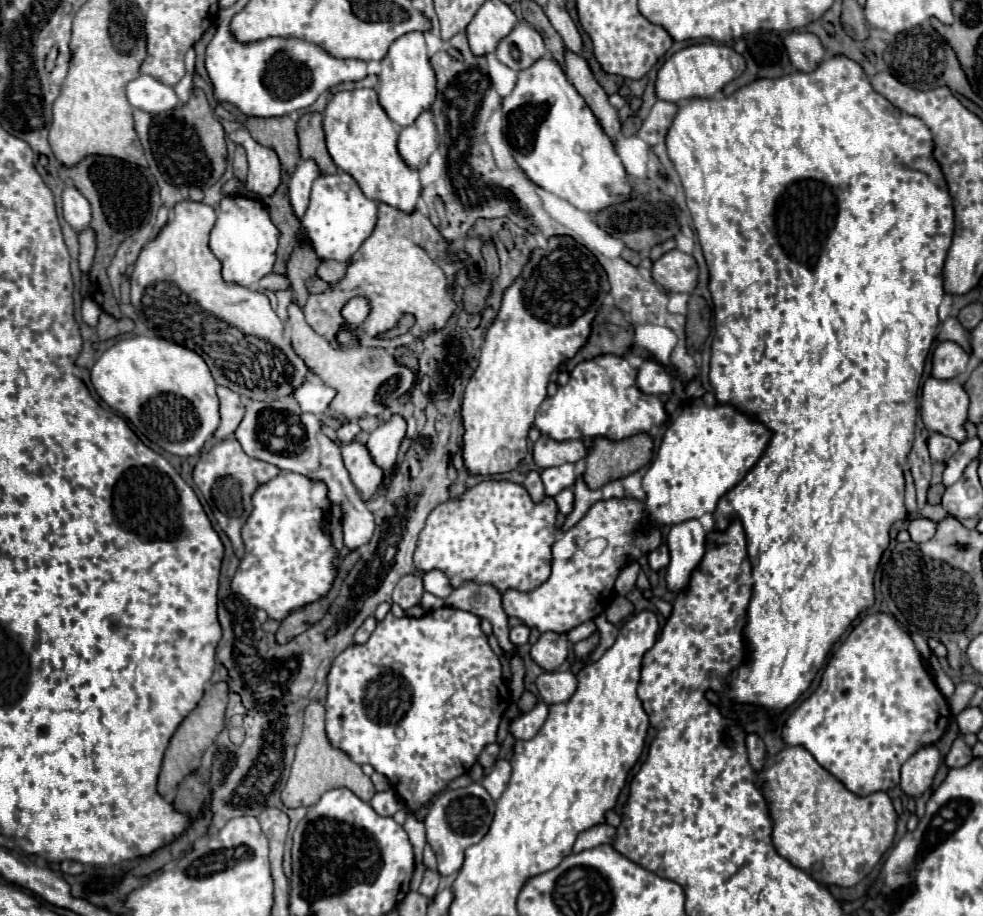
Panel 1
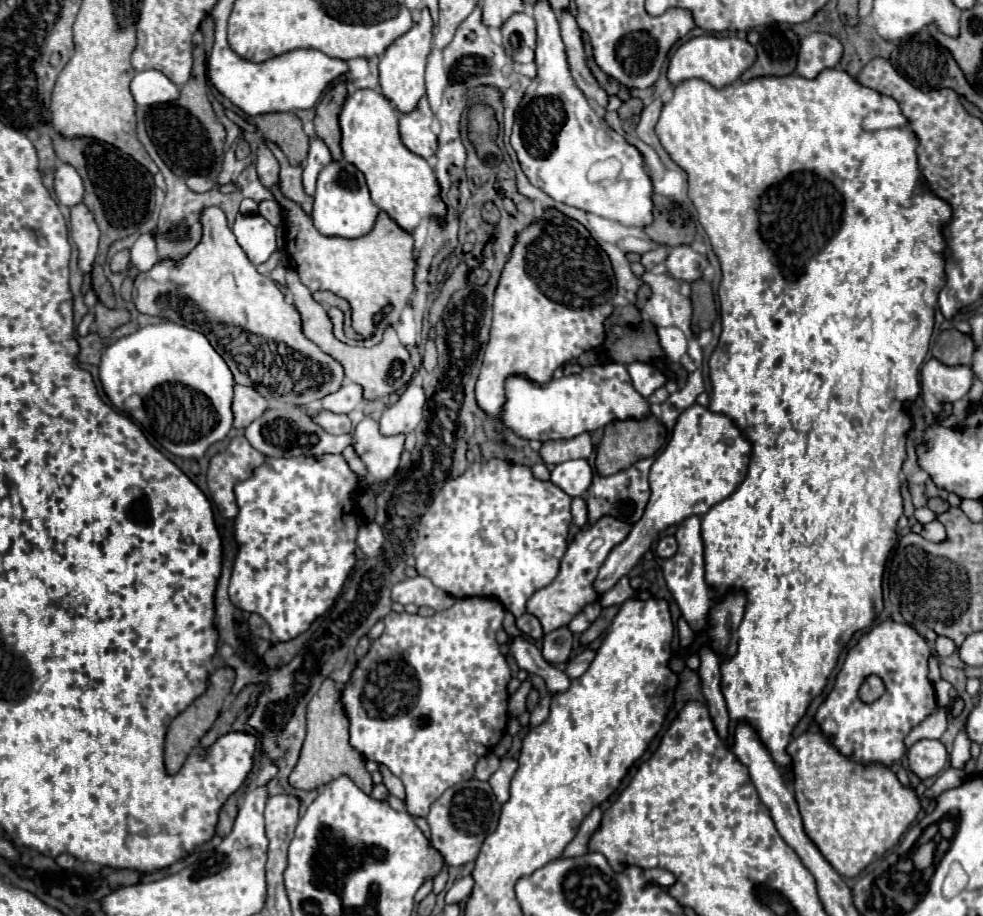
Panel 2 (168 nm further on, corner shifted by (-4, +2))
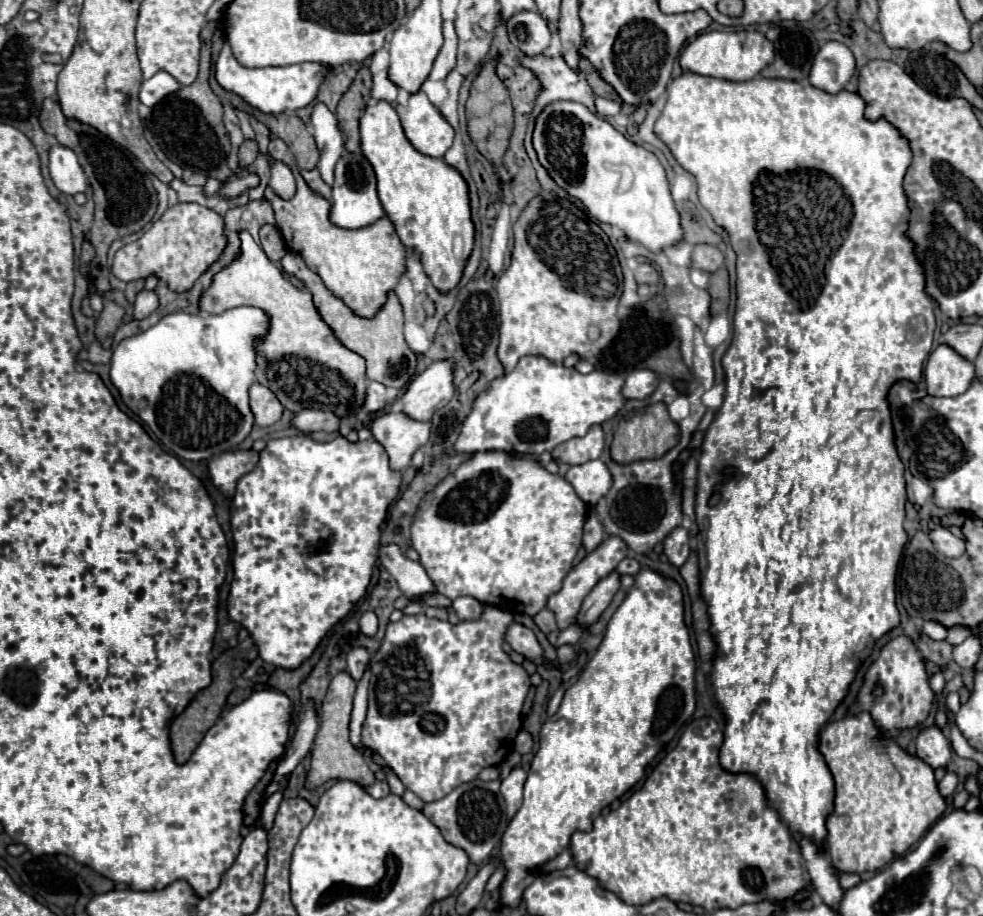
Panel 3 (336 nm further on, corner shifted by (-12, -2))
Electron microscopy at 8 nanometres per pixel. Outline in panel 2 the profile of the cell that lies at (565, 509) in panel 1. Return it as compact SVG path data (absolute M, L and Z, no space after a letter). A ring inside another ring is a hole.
M574 497L572 499L572 521L578 525L578 527L584 527L586 525L586 503L582 497Z

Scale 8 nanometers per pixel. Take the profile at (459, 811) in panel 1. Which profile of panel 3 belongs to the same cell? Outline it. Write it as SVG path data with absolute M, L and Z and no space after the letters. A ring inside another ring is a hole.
M480 779L462 783L446 797L432 801L432 803L424 803L422 813L440 829L440 833L444 835L444 839L448 843L464 849L468 853L470 861L476 865L484 863L492 855L494 847L498 845L498 841L502 839L502 835L508 827L506 803L500 793L500 779L488 781L488 783L480 781Z

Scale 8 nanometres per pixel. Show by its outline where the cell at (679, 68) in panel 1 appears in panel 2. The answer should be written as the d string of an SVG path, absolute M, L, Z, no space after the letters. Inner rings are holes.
M702 35L686 41L676 49L668 63L668 81L676 87L678 83L698 77L708 81L712 87L722 89L730 83L734 83L756 59L756 49L738 37L712 37L712 35Z

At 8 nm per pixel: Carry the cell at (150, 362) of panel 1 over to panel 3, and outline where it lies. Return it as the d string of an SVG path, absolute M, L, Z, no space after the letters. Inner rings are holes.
M236 307L220 315L190 315L184 311L170 313L148 331L120 341L112 353L110 379L120 391L122 401L136 415L144 413L144 423L168 453L188 461L206 461L240 445L252 431L254 415L248 405L248 389L256 381L254 341L262 339L268 329L270 317L258 307ZM142 399L146 401L144 411L140 409Z

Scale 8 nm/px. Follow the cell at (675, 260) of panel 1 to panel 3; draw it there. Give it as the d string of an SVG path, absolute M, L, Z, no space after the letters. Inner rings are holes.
M696 245L692 251L692 263L694 267L714 273L716 269L720 269L724 265L724 255L718 247L714 245Z

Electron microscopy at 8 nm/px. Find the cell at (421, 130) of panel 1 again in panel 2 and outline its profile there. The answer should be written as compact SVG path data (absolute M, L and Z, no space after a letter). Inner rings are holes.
M426 97L420 99L418 107L400 117L400 135L402 135L402 143L416 155L430 159L436 153L436 133L432 131L432 121L434 121L434 113L428 107Z

